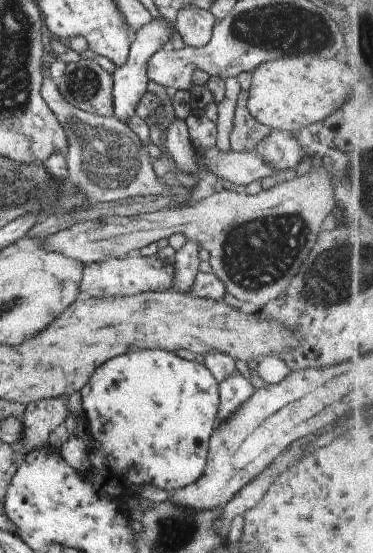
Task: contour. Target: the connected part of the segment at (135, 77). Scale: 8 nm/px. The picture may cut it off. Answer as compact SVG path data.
M153 19L146 26L136 30L129 48L129 57L123 67L116 68L113 76L113 111L118 120L126 123L137 114L136 107L148 90L147 64L150 57L158 50L170 46L170 35L174 28L168 26L168 20Z

